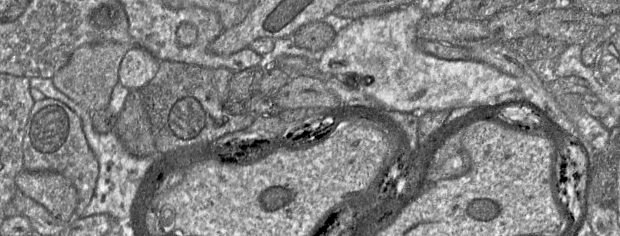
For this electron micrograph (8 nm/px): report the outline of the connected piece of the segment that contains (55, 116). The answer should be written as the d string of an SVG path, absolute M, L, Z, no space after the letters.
M44 98L36 101L29 114L22 150L24 169L30 172L57 172L74 184L78 193L75 217L81 217L93 196L99 168L80 118L58 100Z

